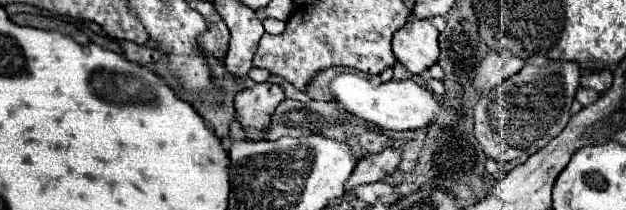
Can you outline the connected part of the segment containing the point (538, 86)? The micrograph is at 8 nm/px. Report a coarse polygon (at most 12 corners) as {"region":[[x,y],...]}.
{"region":[[524,65],[474,107],[474,135],[524,163],[570,119],[580,65]]}

